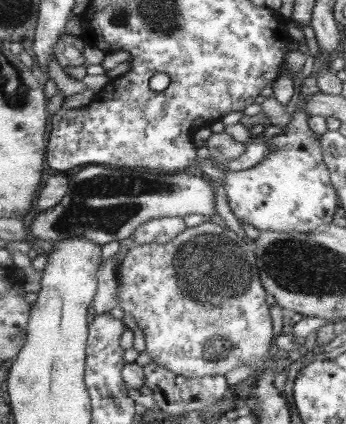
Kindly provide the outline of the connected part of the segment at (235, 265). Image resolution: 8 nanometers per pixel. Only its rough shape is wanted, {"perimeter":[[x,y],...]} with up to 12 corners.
{"perimeter":[[208,218],[136,244],[117,307],[188,378],[272,343],[250,245]]}

